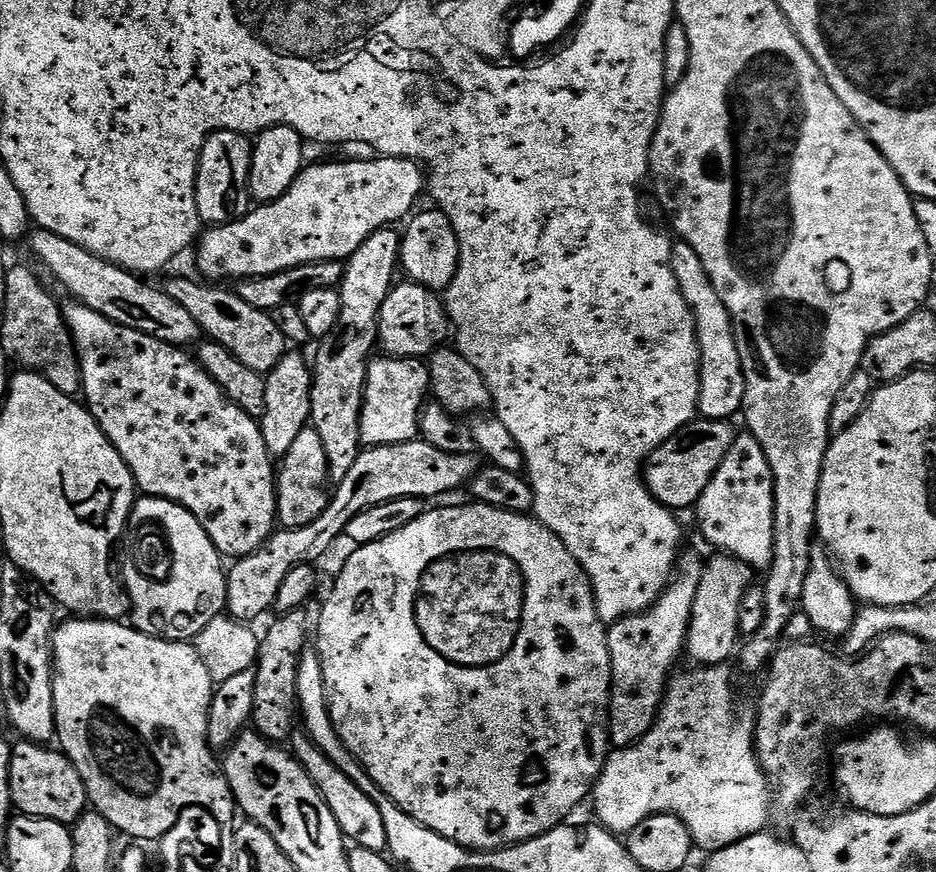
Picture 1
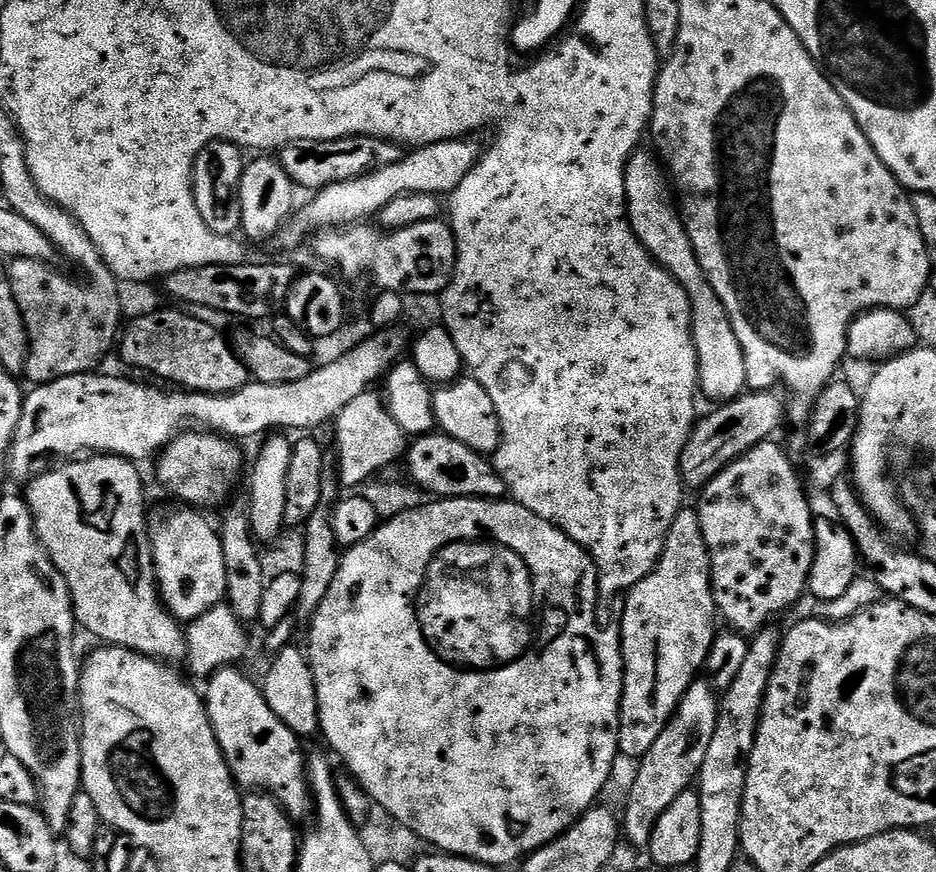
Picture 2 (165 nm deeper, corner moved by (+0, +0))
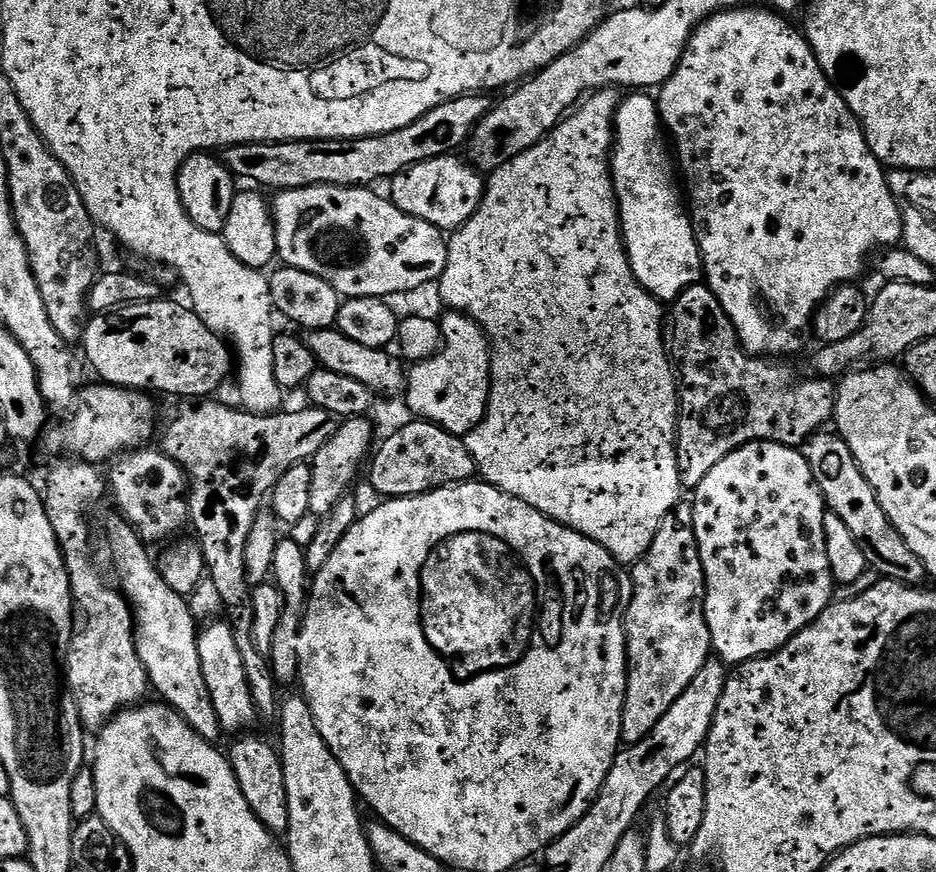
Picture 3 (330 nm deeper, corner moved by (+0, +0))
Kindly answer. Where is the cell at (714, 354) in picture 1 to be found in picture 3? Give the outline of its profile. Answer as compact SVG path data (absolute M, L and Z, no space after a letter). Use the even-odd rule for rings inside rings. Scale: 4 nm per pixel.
M648 94L625 96L628 97L621 104L619 101L614 112L614 147L610 152L612 186L620 205L624 249L628 251L628 261L637 282L655 300L672 302L693 287L696 279L701 279L700 248L678 187L678 172L662 131L656 100Z

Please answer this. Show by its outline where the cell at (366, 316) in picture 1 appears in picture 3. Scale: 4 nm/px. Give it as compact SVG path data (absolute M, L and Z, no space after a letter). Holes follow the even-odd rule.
M453 154L430 158L393 176L390 181L392 204L398 206L398 210L414 218L422 218L422 222L430 222L441 230L455 230L462 227L483 202L486 180L471 163L463 159L460 161L458 157L459 155Z

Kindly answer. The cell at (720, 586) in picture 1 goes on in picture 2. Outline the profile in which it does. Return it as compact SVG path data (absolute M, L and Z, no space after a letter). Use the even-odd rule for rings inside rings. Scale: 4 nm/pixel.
M698 678L686 690L686 694L680 699L680 705L676 707L676 715L671 716L667 726L658 734L658 742L650 746L645 756L639 757L640 769L636 772L636 781L628 788L628 801L624 804L624 816L622 812L622 836L629 840L634 847L640 850L647 849L650 842L650 834L654 832L654 826L658 818L678 798L678 794L689 791L697 783L702 762L706 759L706 749L710 746L710 738L714 738L714 726L718 722L718 692L707 679Z

